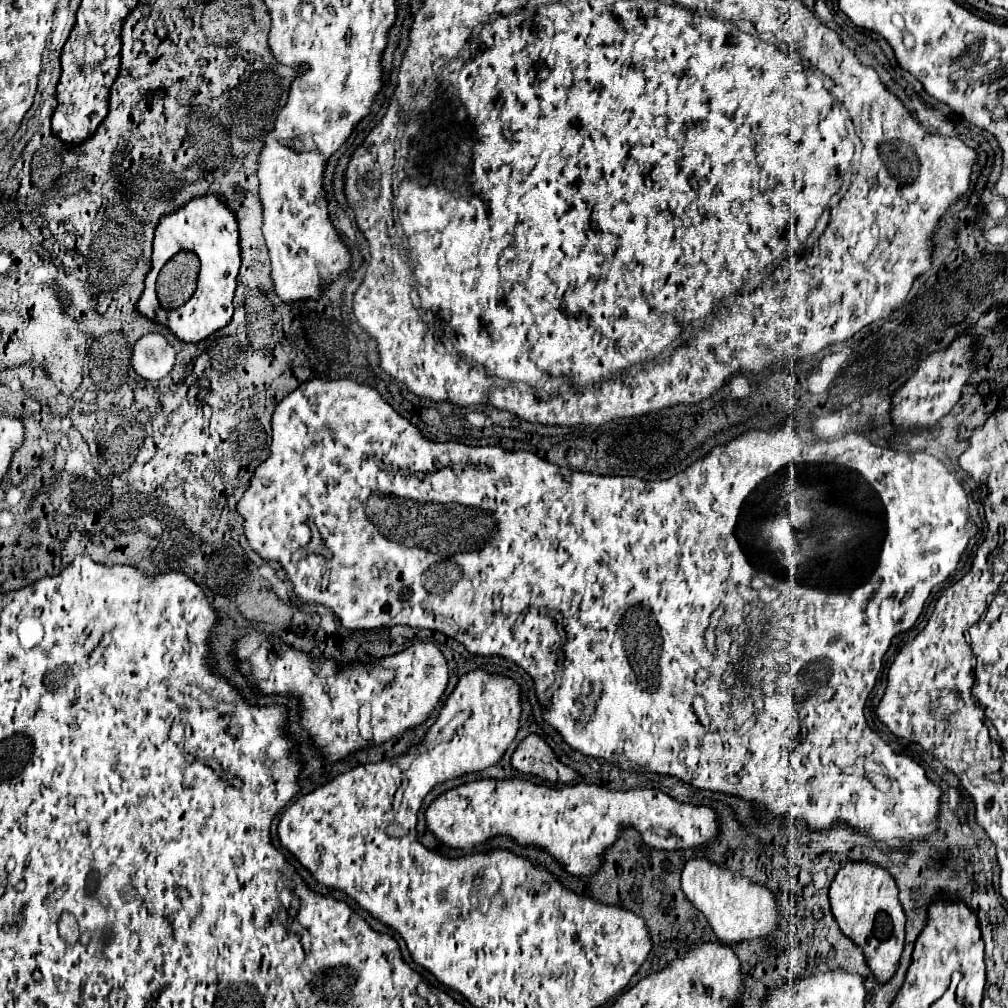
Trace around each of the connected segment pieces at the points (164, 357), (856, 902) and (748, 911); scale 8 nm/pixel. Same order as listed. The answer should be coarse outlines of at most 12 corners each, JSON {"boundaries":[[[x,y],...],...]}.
{"boundaries":[[[160,330],[140,336],[132,354],[136,374],[162,380],[176,350]],[[850,862],[832,914],[880,984],[898,970],[906,914],[890,872]],[[706,858],[682,890],[724,942],[764,938],[778,900]]]}

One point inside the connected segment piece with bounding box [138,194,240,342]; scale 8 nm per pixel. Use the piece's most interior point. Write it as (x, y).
(206, 225)

